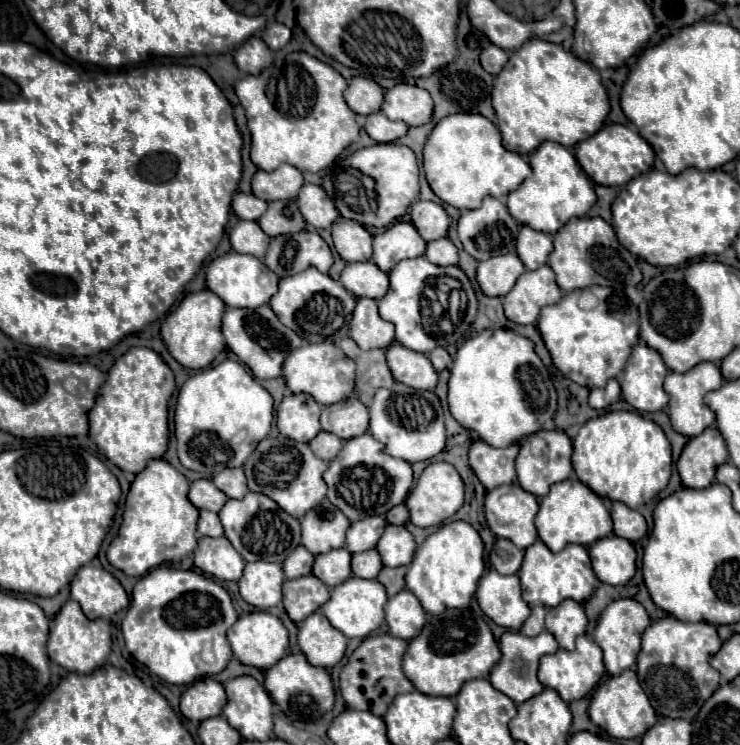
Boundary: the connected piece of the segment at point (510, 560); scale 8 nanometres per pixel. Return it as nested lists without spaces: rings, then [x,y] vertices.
[[[498,538],[494,548],[488,554],[490,566],[500,574],[516,574],[522,566],[522,558],[524,558],[524,552],[504,538]]]

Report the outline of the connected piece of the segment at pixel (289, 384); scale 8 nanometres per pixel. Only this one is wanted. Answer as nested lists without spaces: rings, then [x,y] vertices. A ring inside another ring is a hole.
[[[332,342],[306,344],[294,350],[286,362],[282,364],[282,376],[286,380],[286,388],[292,394],[310,394],[318,404],[330,406],[346,400],[354,390],[354,362]]]

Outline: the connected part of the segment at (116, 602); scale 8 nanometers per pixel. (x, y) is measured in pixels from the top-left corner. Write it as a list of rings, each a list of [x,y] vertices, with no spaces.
[[[92,564],[82,566],[70,582],[70,600],[76,600],[88,618],[110,618],[130,604],[120,582]]]

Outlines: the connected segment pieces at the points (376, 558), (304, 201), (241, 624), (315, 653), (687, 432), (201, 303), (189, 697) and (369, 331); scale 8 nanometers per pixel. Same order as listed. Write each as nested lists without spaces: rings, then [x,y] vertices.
[[[366,550],[352,556],[352,574],[358,578],[376,578],[382,570],[382,560],[376,550]]]
[[[304,184],[296,202],[298,202],[298,208],[302,210],[306,224],[314,226],[316,230],[330,228],[340,216],[338,210],[334,208],[334,204],[330,202],[330,198],[326,196],[322,186]]]
[[[250,612],[250,614],[240,616],[236,620],[236,624],[228,630],[226,636],[232,646],[234,656],[242,664],[254,666],[260,670],[268,670],[270,666],[274,666],[274,662],[284,658],[286,650],[288,650],[288,630],[280,622],[280,618],[276,618],[274,614],[268,614],[268,612]]]
[[[314,612],[298,624],[298,646],[310,664],[330,670],[346,652],[346,636],[326,616]]]
[[[700,362],[698,366],[694,366],[692,370],[688,370],[684,374],[670,372],[666,376],[664,390],[670,396],[666,412],[670,416],[672,428],[686,438],[694,438],[694,436],[702,434],[702,430],[712,426],[714,424],[714,412],[704,404],[704,394],[710,390],[716,390],[718,386],[722,386],[722,374],[714,362]]]
[[[200,290],[200,292],[188,294],[178,304],[178,308],[162,322],[162,330],[160,330],[162,340],[178,364],[192,370],[204,370],[224,350],[226,344],[220,330],[224,310],[226,310],[226,304],[214,292]]]
[[[212,678],[196,680],[180,698],[180,712],[188,720],[206,720],[222,714],[226,704],[224,686]]]
[[[358,298],[350,322],[350,338],[362,350],[386,348],[394,342],[394,326],[380,318],[374,300]]]

